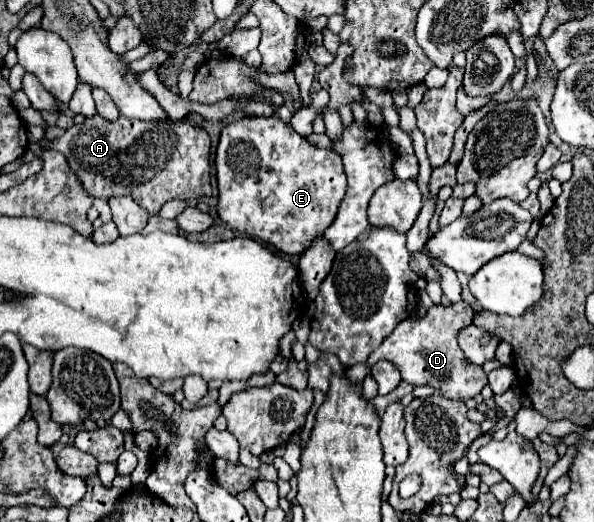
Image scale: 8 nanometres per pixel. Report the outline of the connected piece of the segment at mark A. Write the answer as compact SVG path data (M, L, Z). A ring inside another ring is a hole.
M92 115L92 117L88 117L82 125L72 125L72 127L68 127L66 133L64 133L62 137L54 139L52 143L48 143L46 139L42 139L42 149L56 149L56 151L64 153L66 159L68 159L68 163L70 163L70 167L72 167L72 171L74 171L74 173L78 175L78 179L84 183L84 189L88 191L90 197L104 197L104 199L110 199L110 197L114 197L114 195L130 195L130 197L134 197L136 203L138 203L140 207L144 207L150 215L158 215L160 207L162 207L166 201L170 201L170 199L200 199L200 197L210 197L210 193L212 193L212 191L210 191L210 161L208 161L208 157L210 157L210 137L208 137L208 133L206 133L200 125L190 123L188 119L184 119L184 121L128 121L128 117L122 117L122 115L120 115L116 121L108 121L108 119L100 117L100 115Z

